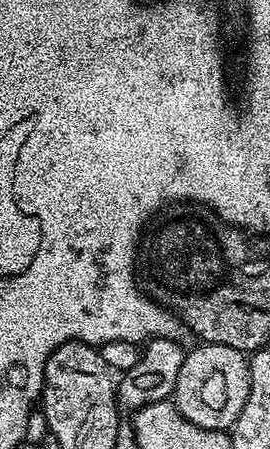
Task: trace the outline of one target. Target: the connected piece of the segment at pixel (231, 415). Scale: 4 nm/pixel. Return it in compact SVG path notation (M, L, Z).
M218 342L197 344L179 368L171 401L182 416L199 428L228 431L237 422L249 395L249 358L246 351L227 348Z

